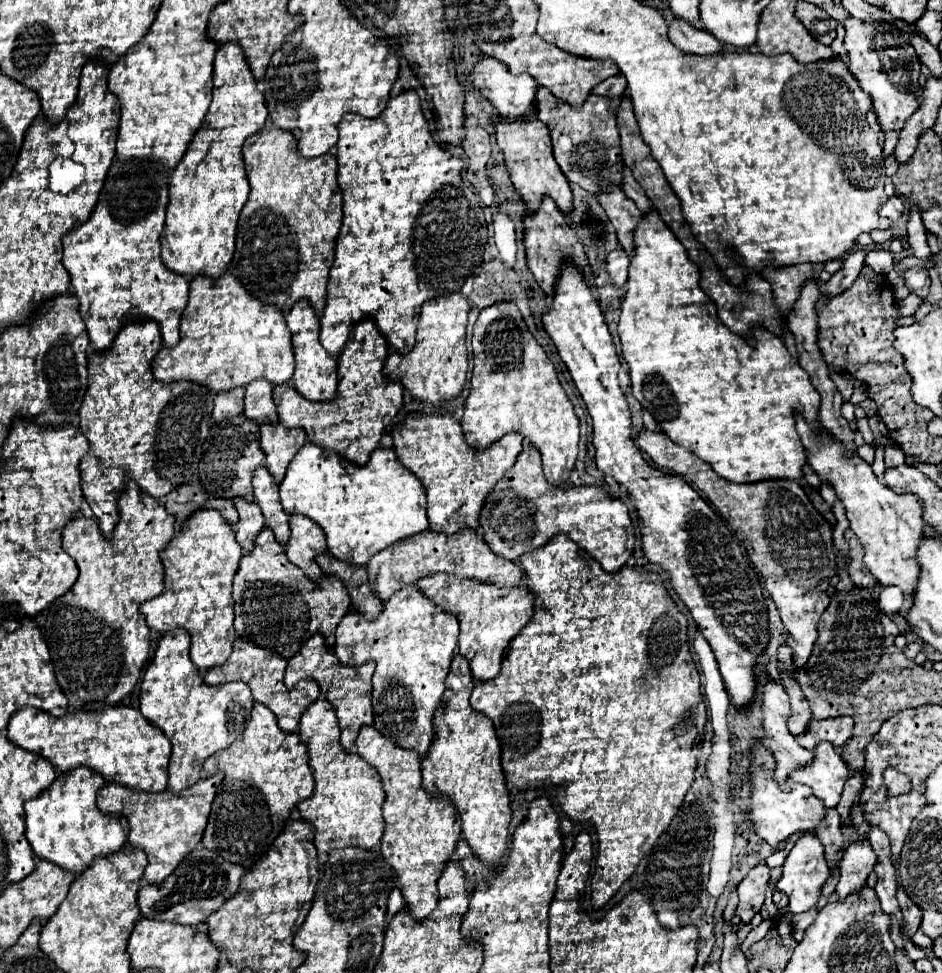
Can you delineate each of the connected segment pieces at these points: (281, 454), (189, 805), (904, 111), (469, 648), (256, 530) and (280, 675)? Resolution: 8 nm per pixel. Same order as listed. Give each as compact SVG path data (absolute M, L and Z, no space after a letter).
M282 424L260 426L260 448L266 454L266 468L280 484L288 464L306 444L302 428L284 428Z
M216 772L214 776L202 778L192 788L188 788L188 792L182 792L180 796L172 796L168 790L162 792L160 796L144 796L144 792L128 792L128 788L116 788L114 784L104 784L100 788L98 808L104 814L124 816L130 824L128 844L132 848L142 848L148 856L144 882L162 884L184 860L184 856L198 846L222 776L224 776L222 772Z
M848 16L844 20L844 28L846 28L844 46L850 58L850 72L860 82L860 88L872 96L874 110L884 132L900 130L904 126L904 120L908 120L908 116L916 110L918 104L914 88L918 86L920 60L914 48L908 44L908 36L892 22L884 20L860 22L854 16Z
M428 576L428 580L420 580L418 584L420 592L434 604L438 604L442 610L452 612L460 622L460 640L458 650L468 660L472 676L476 680L492 680L500 672L500 664L504 658L504 652L510 644L510 640L528 624L532 618L532 594L526 586L518 588L496 588L490 584L480 584L478 580L452 580L452 576Z
M234 500L234 506L240 514L240 522L236 524L236 540L244 552L252 552L254 540L260 534L260 530L264 528L262 512L260 512L258 504L246 502L246 500Z
M236 640L234 642L234 650L230 654L230 658L220 664L220 668L210 668L208 674L208 684L210 686L220 686L220 684L228 684L228 682L244 682L250 686L252 696L256 702L268 706L276 718L278 718L278 726L282 732L296 732L302 712L318 700L320 696L320 688L314 680L300 680L300 684L296 684L296 688L288 690L284 686L284 664L288 664L286 660L280 660L280 656L272 656L272 652L264 652L262 648L256 648L254 644L248 644L244 640Z

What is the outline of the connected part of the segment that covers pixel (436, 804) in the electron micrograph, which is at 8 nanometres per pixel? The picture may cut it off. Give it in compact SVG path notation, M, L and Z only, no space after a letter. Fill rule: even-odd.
M364 726L360 730L356 738L356 754L374 766L382 778L386 792L386 800L382 804L386 830L380 850L402 886L400 892L406 900L406 912L414 920L424 920L438 906L436 882L460 840L460 816L456 816L456 808L452 808L452 804L432 800L432 796L420 790L420 756L416 756L416 752L396 748L396 744L380 736L374 726Z

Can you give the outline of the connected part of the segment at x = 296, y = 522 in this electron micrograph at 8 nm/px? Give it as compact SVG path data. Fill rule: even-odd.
M306 516L290 518L292 536L286 544L286 556L296 564L312 582L320 582L322 570L316 564L316 556L326 552L326 538L322 528Z

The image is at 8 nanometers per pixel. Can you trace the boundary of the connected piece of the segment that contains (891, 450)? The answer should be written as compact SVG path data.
M888 440L886 452L884 452L884 460L886 460L886 466L900 466L900 464L906 462L906 456L892 440Z

